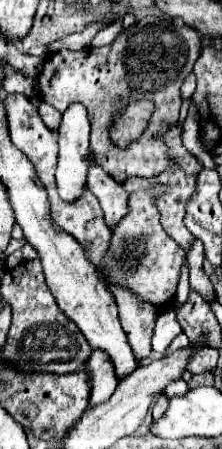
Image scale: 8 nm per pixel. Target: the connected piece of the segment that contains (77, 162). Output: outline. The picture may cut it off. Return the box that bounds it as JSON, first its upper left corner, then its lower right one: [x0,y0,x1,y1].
[56,104,90,202]

